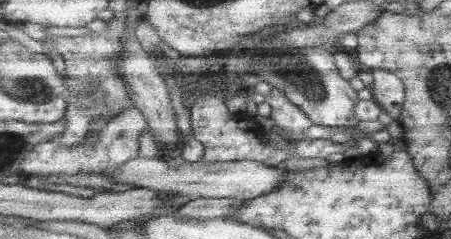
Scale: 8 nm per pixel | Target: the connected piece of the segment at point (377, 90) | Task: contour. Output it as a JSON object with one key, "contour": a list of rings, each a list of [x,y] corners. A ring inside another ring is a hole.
{"contour":[[[377,69],[371,73],[373,82],[369,87],[372,92],[372,98],[393,120],[398,121],[406,98],[404,81],[389,71]]]}

